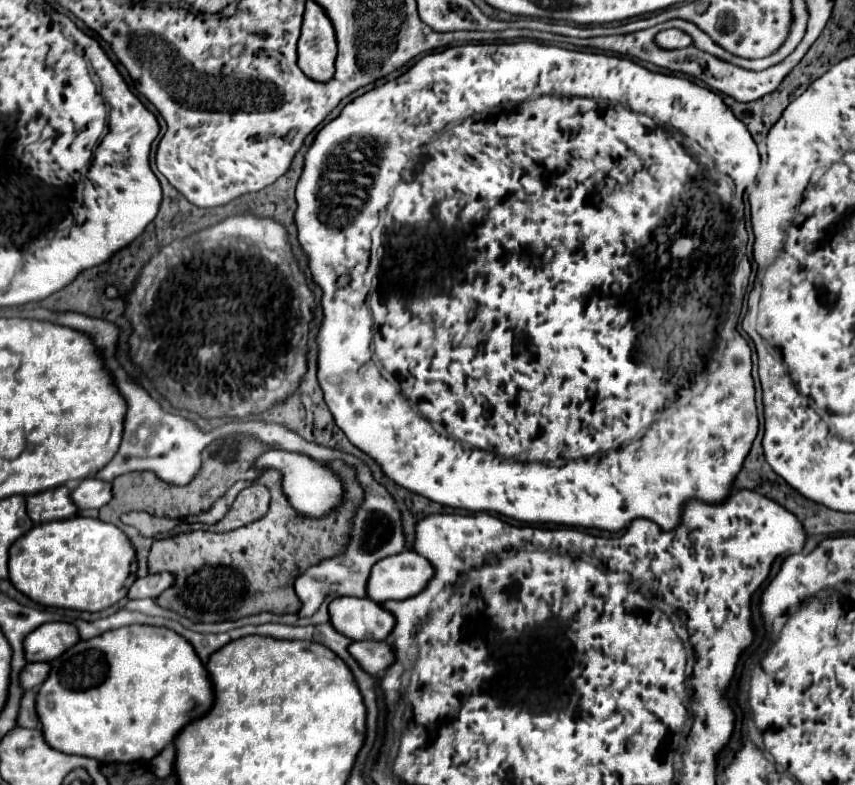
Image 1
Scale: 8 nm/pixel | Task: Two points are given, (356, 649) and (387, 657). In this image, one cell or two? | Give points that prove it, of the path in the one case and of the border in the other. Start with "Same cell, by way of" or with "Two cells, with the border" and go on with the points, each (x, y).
Same cell, by way of (382, 662)

